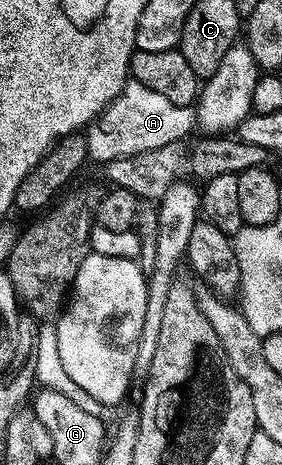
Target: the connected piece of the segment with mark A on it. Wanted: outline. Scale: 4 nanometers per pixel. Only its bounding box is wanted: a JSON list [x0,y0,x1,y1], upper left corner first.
[87,78,195,162]

